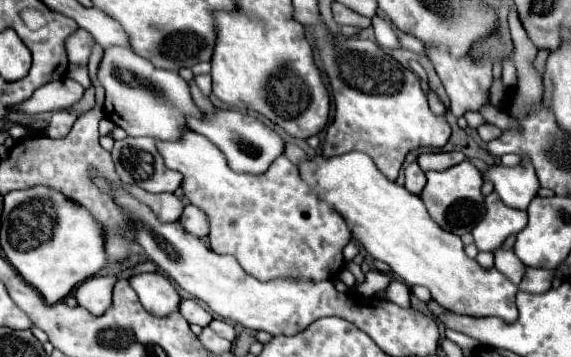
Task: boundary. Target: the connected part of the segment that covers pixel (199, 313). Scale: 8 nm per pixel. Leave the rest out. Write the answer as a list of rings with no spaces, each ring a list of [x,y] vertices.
[[[181,300],[179,302],[179,312],[187,318],[189,324],[199,324],[199,326],[207,326],[213,320],[213,314],[207,312],[199,302],[195,300]]]

